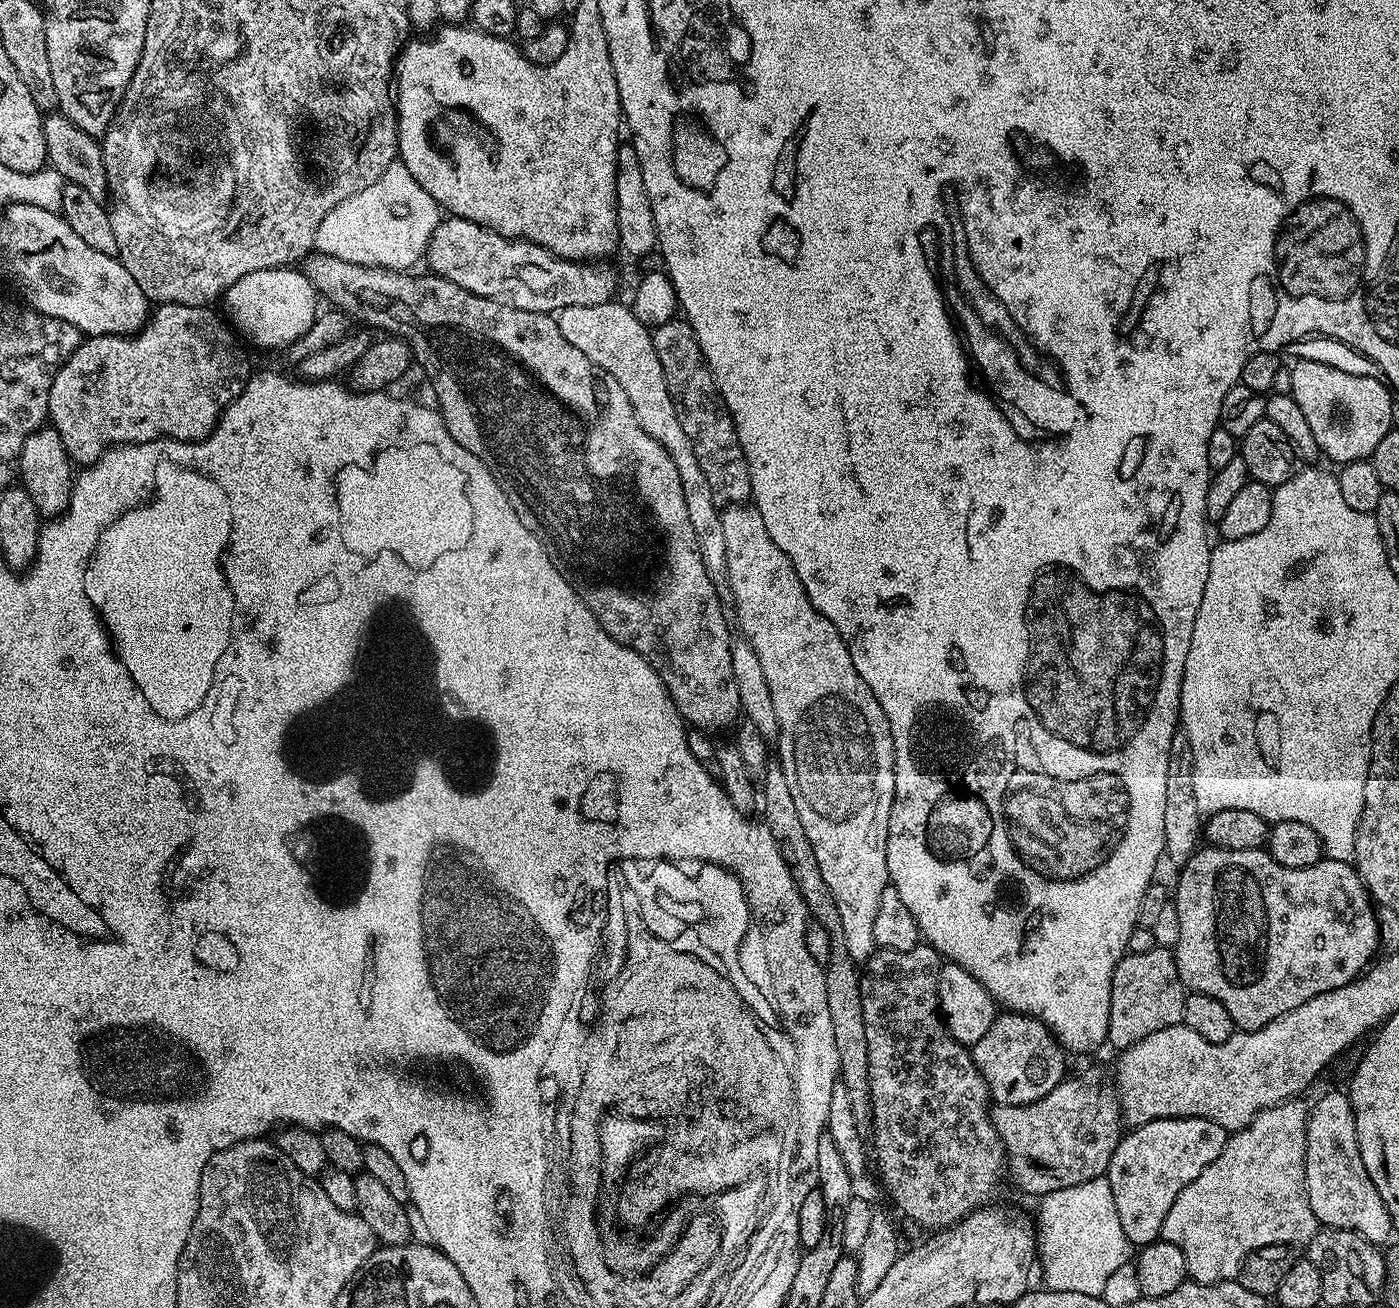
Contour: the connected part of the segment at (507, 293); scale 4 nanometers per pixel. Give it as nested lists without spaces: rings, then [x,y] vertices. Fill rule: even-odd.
[[[441,219],[428,243],[426,264],[432,267],[429,269],[435,275],[445,276],[450,282],[462,286],[462,290],[470,290],[479,296],[489,296],[491,300],[502,300],[531,312],[556,314],[560,309],[570,306],[598,306],[609,303],[616,292],[616,272],[607,268],[607,263],[564,260],[528,240],[509,240],[508,237],[469,220]]]

